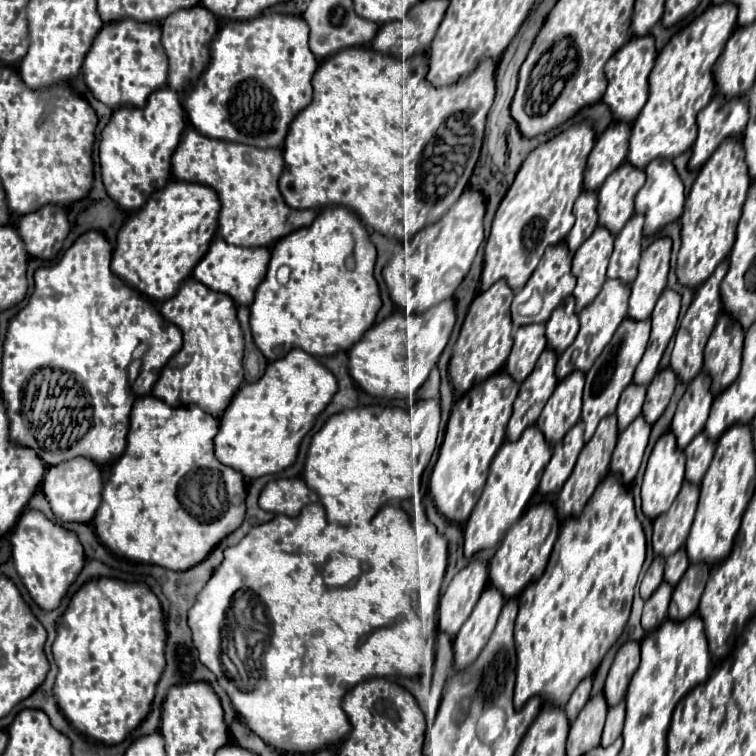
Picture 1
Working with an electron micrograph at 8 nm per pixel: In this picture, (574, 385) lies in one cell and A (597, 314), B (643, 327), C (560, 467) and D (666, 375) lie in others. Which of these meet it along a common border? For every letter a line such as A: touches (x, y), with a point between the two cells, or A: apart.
A: touches (570, 372)
B: touches (584, 380)
C: touches (566, 432)
D: apart

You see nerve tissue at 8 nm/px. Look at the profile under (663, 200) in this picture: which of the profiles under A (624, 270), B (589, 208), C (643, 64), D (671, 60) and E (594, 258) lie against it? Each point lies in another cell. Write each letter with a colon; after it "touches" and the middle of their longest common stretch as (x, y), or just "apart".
A: touches (644, 220)
B: apart
C: apart
D: touches (656, 158)
E: apart

